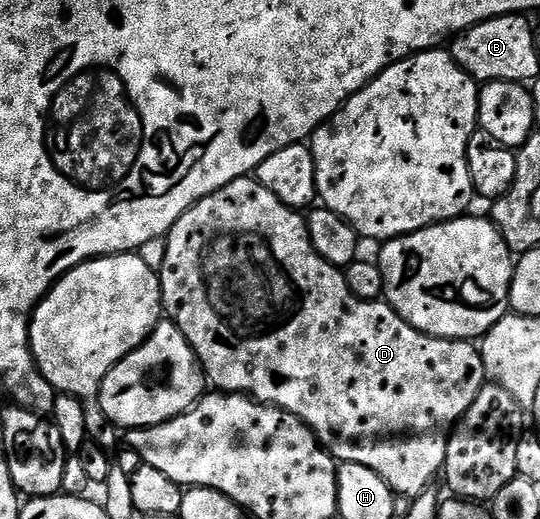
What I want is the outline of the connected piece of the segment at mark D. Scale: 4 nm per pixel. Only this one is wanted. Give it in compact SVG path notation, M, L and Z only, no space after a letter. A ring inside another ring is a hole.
M243 178L234 180L228 186L216 190L211 196L205 196L171 226L166 236L166 253L164 266L160 273L162 282L162 307L165 315L184 334L186 341L192 346L198 363L202 366L205 379L210 380L219 392L233 392L271 404L273 408L283 408L300 418L314 432L314 437L322 443L322 447L342 464L359 464L368 466L368 470L376 470L384 482L399 497L413 498L427 491L434 479L439 479L446 466L446 451L450 441L450 433L463 414L476 402L476 394L487 384L486 371L482 361L482 353L469 340L439 340L437 336L429 336L416 330L394 307L381 299L361 300L352 294L343 269L334 268L312 246L310 235L306 229L306 216L301 211L290 208L272 190L259 184L257 179Z

